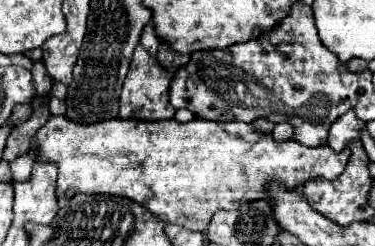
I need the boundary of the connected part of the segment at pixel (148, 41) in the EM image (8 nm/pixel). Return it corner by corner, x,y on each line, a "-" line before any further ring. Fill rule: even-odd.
147,25
147,27
143,29
143,35
141,35
141,41
139,41
139,43
147,49
147,53
149,53
151,57
155,57
155,55
157,55
159,41
157,41
157,35
153,33
153,25

